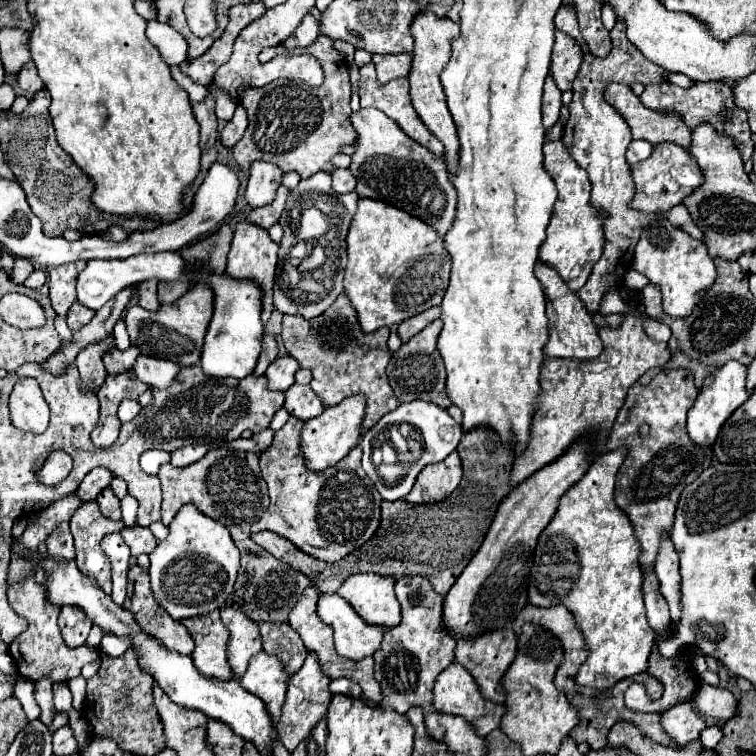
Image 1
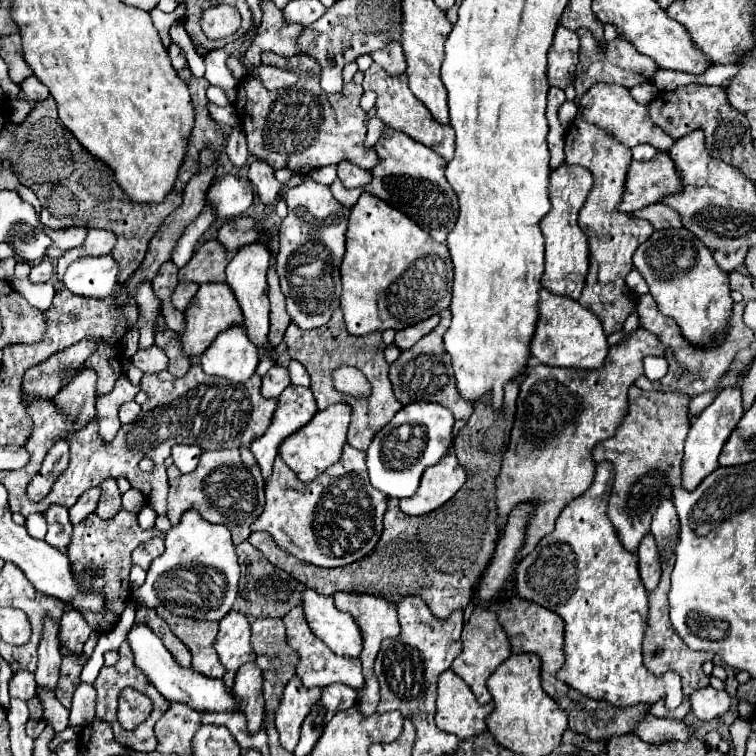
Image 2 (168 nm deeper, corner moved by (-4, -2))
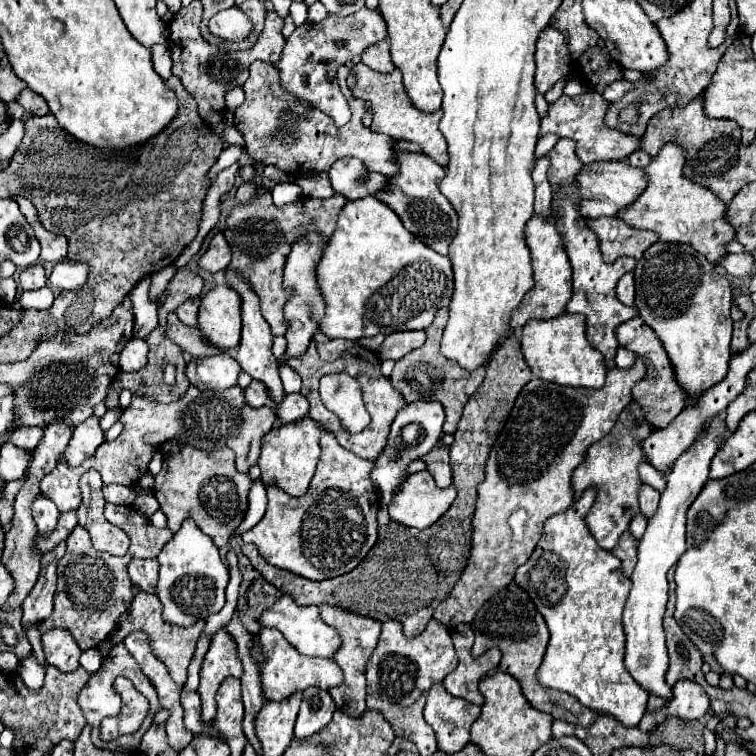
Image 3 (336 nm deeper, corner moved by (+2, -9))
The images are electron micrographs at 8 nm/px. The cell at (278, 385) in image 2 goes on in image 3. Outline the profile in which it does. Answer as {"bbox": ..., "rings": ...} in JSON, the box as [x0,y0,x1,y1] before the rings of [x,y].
{"bbox":[246,381,270,407],"rings":[[[252,381],[250,387],[246,389],[246,403],[248,403],[250,407],[262,407],[262,405],[266,405],[268,401],[270,401],[270,397],[268,397],[266,385],[264,385],[262,381]]]}

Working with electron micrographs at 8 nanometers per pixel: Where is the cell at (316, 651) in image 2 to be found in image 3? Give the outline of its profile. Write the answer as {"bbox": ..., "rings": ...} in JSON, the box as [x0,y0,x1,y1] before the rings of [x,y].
{"bbox":[258,629,344,701],"rings":[[[262,629],[258,637],[264,649],[264,657],[266,657],[266,665],[262,667],[262,675],[260,675],[266,699],[280,701],[308,687],[318,687],[318,689],[328,691],[342,683],[344,673],[340,673],[340,667],[332,659],[300,655],[296,649],[292,649],[292,645],[288,645],[288,641],[284,641],[282,633],[276,633],[276,629]]]}

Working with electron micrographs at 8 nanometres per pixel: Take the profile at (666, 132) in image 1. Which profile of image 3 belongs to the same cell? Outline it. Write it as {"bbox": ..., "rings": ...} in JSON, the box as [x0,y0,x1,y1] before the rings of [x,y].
{"bbox":[540,91,640,163],"rings":[[[586,91],[580,97],[566,97],[562,95],[556,103],[548,107],[548,115],[542,119],[540,137],[546,133],[556,133],[560,137],[570,137],[576,141],[576,153],[584,163],[594,161],[620,161],[628,157],[632,151],[640,149],[640,137],[632,137],[630,133],[620,133],[618,129],[612,129],[604,125],[604,117],[608,113],[608,101],[594,93]]]}

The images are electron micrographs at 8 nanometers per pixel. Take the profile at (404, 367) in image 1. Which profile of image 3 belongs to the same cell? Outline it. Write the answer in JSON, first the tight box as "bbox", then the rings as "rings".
{"bbox":[390,307,484,434],"rings":[[[446,307],[444,309],[438,309],[434,323],[426,329],[426,335],[428,335],[426,343],[420,349],[408,353],[408,357],[402,357],[396,363],[396,367],[394,367],[392,375],[390,375],[390,381],[392,381],[392,387],[402,393],[402,397],[404,397],[406,403],[410,403],[412,399],[432,399],[432,401],[440,401],[444,405],[446,415],[443,424],[443,433],[454,434],[456,425],[458,425],[458,421],[462,417],[464,405],[476,393],[478,385],[484,379],[484,367],[480,367],[474,373],[466,373],[456,363],[448,361],[440,353],[440,339],[442,339],[442,331],[446,327],[446,321],[448,321],[448,309]]]}

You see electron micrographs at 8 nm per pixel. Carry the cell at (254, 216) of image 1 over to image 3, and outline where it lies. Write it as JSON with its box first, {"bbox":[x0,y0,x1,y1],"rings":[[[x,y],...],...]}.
{"bbox":[198,231,232,273],"rings":[[[218,231],[218,233],[214,235],[214,239],[212,239],[212,243],[210,243],[210,247],[208,247],[208,251],[200,257],[198,265],[200,265],[202,269],[210,271],[210,273],[218,273],[218,271],[224,271],[224,269],[228,267],[230,259],[232,259],[230,245],[228,245],[224,233]]]}

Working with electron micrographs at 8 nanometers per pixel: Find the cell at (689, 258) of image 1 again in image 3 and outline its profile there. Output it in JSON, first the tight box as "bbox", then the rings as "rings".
{"bbox":[634,241,734,403],"rings":[[[662,241],[648,247],[638,259],[634,281],[638,313],[668,351],[676,379],[692,403],[708,387],[722,381],[728,371],[732,337],[730,307],[734,303],[730,281],[690,245]]]}

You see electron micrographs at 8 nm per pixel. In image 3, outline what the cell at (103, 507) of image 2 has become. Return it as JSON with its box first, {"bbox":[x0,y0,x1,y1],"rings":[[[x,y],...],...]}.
{"bbox":[78,471,128,555],"rings":[[[86,471],[82,475],[82,503],[78,507],[78,523],[90,533],[92,543],[98,551],[106,551],[110,555],[124,555],[128,553],[128,535],[106,521],[106,499],[102,495],[102,487],[104,483],[100,479],[100,473]]]}

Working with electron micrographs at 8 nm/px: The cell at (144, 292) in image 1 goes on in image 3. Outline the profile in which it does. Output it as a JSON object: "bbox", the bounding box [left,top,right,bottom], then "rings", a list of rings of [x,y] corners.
{"bbox":[166,313,222,357],"rings":[[[168,313],[166,333],[182,351],[190,353],[192,357],[204,357],[204,355],[222,353],[218,349],[212,349],[208,343],[204,343],[200,331],[196,327],[188,327],[188,325],[180,323],[180,319],[174,313]]]}

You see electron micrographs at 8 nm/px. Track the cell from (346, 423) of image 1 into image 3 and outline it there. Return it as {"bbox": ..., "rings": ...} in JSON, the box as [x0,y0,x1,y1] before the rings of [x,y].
{"bbox":[258,417,326,497],"rings":[[[304,417],[304,419],[290,423],[290,425],[274,427],[264,437],[264,443],[262,443],[262,453],[258,459],[258,465],[262,469],[260,479],[266,485],[276,483],[278,487],[282,487],[292,497],[304,495],[308,485],[310,485],[310,479],[316,471],[316,465],[320,461],[320,437],[322,437],[322,433],[326,433],[324,425],[318,425],[310,417]]]}

